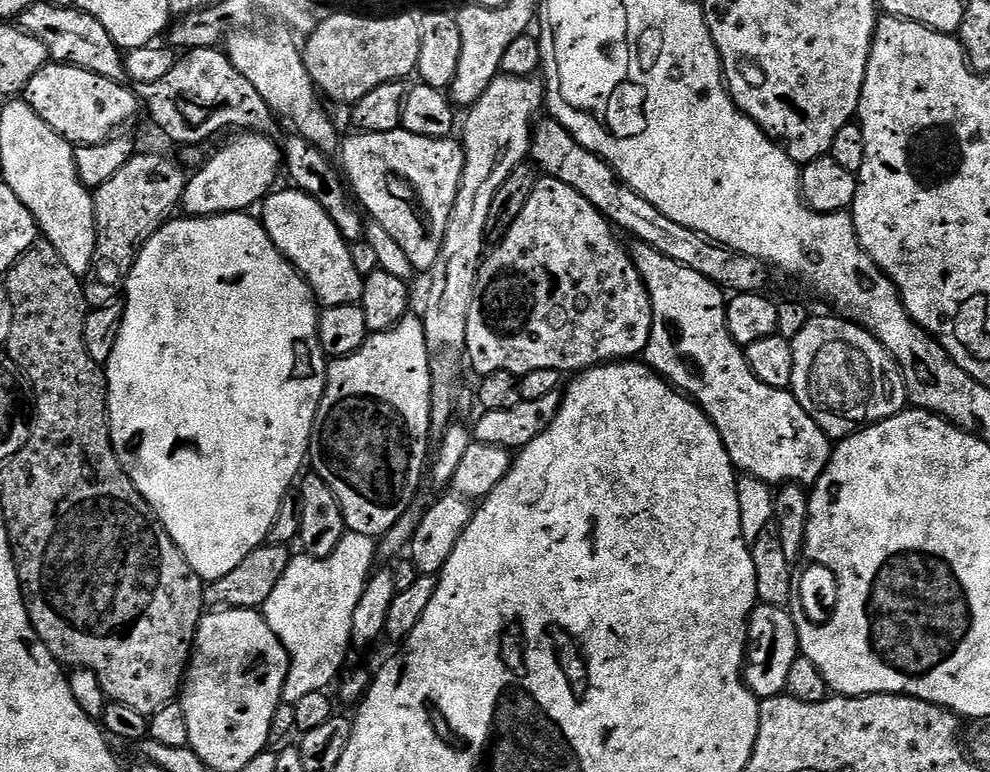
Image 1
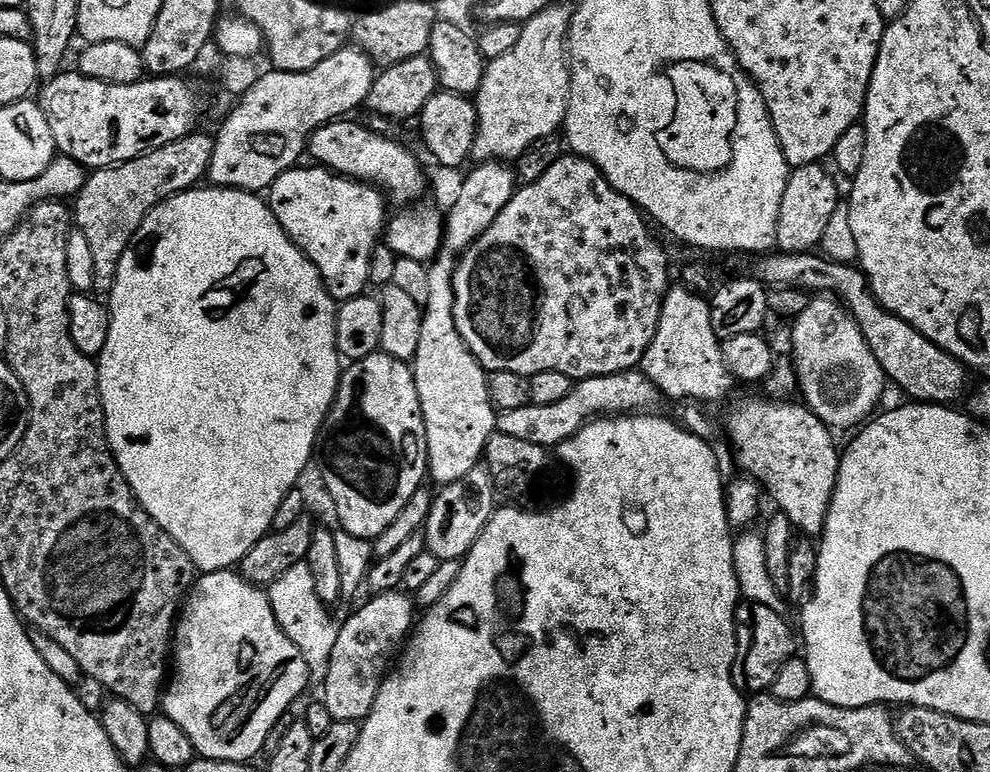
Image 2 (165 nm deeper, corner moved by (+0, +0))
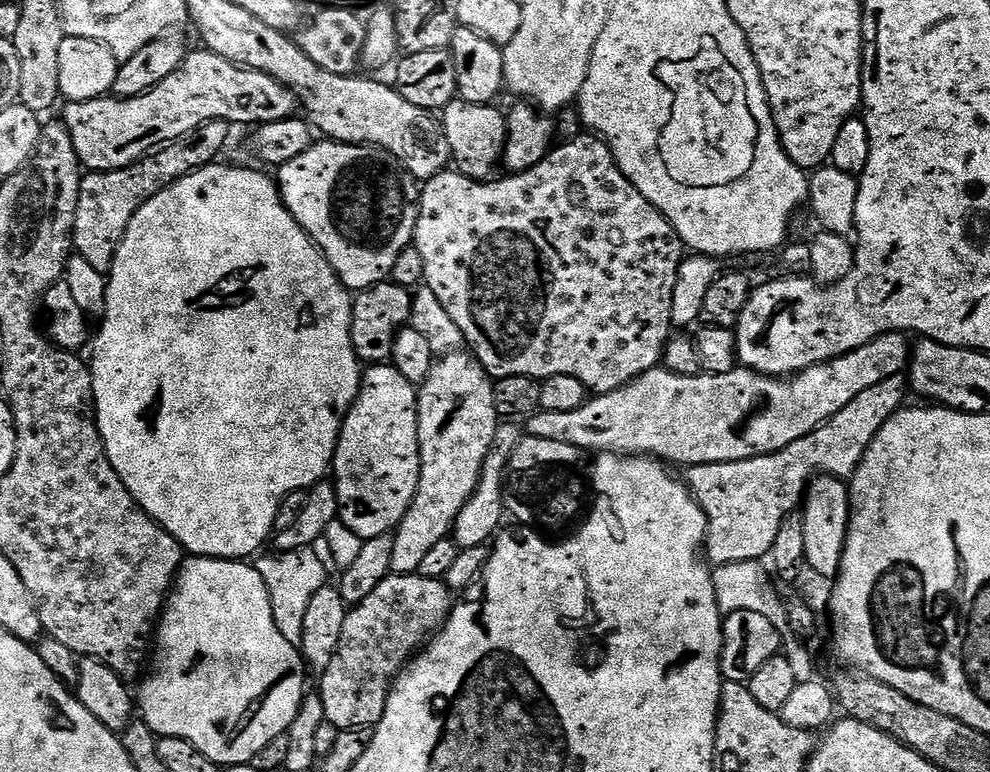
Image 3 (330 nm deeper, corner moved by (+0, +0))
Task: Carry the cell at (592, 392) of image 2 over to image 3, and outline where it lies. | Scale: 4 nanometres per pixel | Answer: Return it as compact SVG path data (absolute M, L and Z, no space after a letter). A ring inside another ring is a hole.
M887 332L866 346L858 346L858 350L850 350L845 356L815 364L787 378L764 376L743 366L738 366L730 374L717 376L683 376L657 366L646 370L641 376L635 376L618 390L593 395L578 410L570 410L567 414L535 412L527 417L526 432L529 436L550 438L550 442L562 442L581 450L589 448L592 454L650 456L672 466L738 462L774 454L790 446L790 442L806 438L827 420L834 418L838 410L846 410L846 406L850 406L858 394L870 390L870 386L878 386L878 382L886 382L886 378L901 375L911 361L913 347L913 341L905 333Z

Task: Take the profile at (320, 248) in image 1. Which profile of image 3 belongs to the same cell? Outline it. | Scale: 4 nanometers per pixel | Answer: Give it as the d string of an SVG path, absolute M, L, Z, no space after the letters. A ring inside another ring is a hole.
M327 138L313 143L298 158L279 165L280 197L304 232L320 247L338 278L353 293L385 283L402 250L413 247L420 213L421 185L405 170L396 157L371 144L340 144Z

